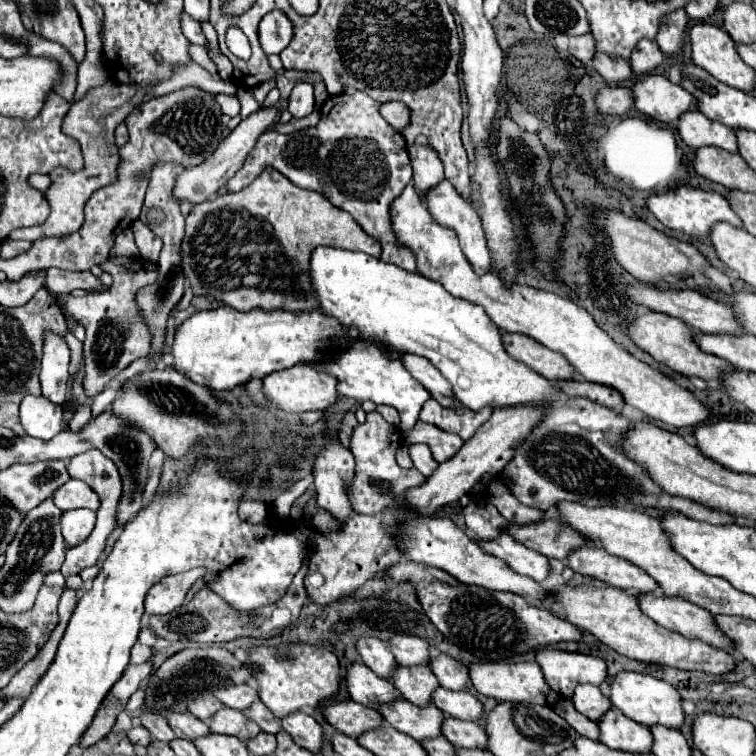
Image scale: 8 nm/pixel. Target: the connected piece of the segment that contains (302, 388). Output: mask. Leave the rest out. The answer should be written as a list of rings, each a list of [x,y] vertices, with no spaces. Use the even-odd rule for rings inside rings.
[[[294,364],[292,368],[272,372],[264,376],[264,396],[274,402],[280,410],[300,414],[306,410],[326,410],[328,406],[334,404],[338,392],[336,392],[336,380],[330,374],[318,372],[308,364]]]

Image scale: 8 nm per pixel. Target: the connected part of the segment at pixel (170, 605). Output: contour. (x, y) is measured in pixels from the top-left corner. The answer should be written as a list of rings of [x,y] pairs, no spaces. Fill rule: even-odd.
[[[198,567],[186,572],[186,574],[174,574],[174,576],[166,576],[166,580],[160,580],[158,584],[154,584],[150,588],[150,592],[146,594],[146,614],[148,616],[156,616],[156,614],[170,614],[172,610],[176,610],[178,606],[182,606],[184,596],[188,592],[188,588],[202,578],[206,573],[204,567]]]

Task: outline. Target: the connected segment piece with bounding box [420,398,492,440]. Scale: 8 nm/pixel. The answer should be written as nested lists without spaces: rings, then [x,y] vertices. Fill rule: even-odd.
[[[430,398],[420,410],[420,420],[430,422],[430,424],[438,426],[440,430],[454,432],[462,440],[470,440],[474,436],[474,432],[490,418],[490,414],[492,414],[490,406],[474,412],[474,410],[462,406],[460,400],[456,400],[456,398],[452,400],[450,408],[446,408],[440,402],[436,402],[434,398]]]

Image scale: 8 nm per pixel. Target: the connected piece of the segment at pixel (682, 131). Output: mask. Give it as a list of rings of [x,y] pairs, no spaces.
[[[686,112],[678,124],[674,124],[680,138],[694,150],[704,146],[716,146],[726,152],[738,152],[738,140],[732,128],[712,122],[702,112]]]

